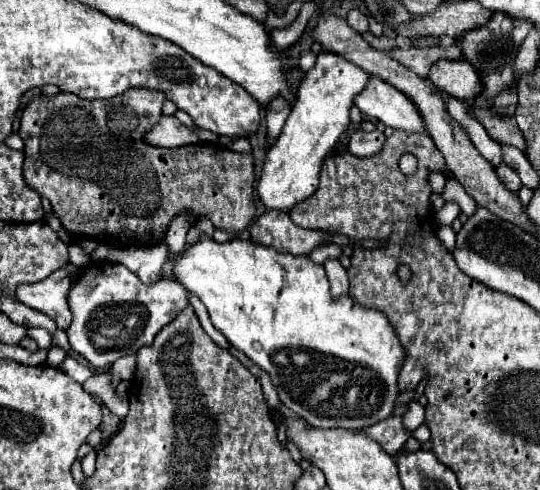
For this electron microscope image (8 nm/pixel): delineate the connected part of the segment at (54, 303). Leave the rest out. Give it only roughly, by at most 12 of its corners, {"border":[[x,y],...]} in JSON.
{"border":[[68,264],[16,288],[18,302],[70,326],[68,290],[80,268]]}

